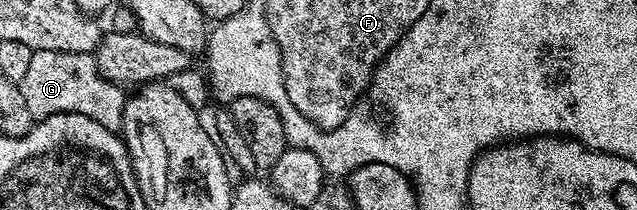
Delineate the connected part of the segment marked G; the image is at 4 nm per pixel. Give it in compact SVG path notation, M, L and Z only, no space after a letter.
M36 51L20 86L28 103L28 113L32 113L35 120L60 113L80 113L92 117L92 121L100 121L104 129L115 133L122 130L127 92L103 77L93 54Z

